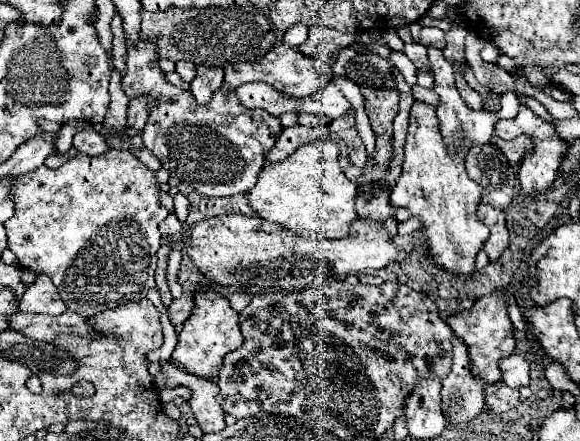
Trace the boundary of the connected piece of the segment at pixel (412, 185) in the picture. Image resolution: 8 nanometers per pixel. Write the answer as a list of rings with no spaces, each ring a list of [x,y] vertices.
[[[415,101],[409,117],[403,173],[389,195],[389,203],[393,207],[403,207],[413,217],[421,219],[421,231],[431,263],[459,277],[473,275],[475,255],[489,239],[489,229],[475,215],[479,197],[481,187],[467,177],[463,151],[451,155],[443,145],[435,107]]]

